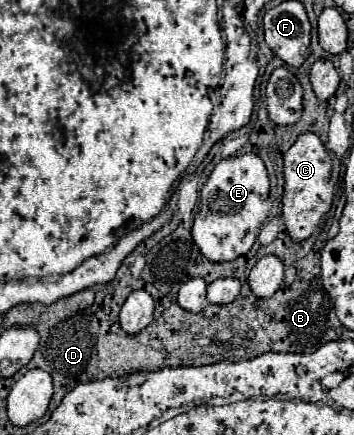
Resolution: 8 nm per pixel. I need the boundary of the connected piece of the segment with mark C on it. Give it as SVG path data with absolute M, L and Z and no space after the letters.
M303 133L283 155L285 163L285 193L283 221L293 241L305 241L317 229L321 217L331 209L335 184L331 181L331 157L315 133Z

